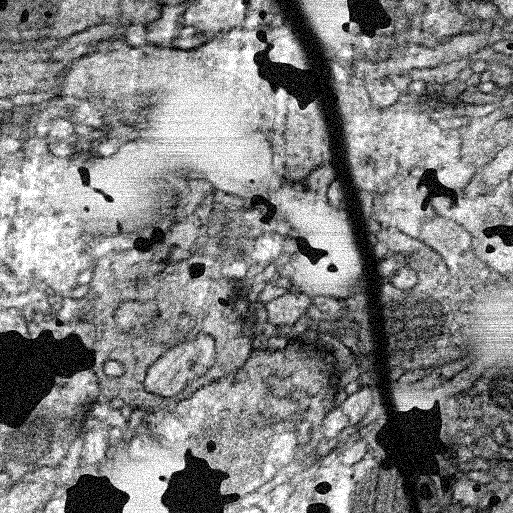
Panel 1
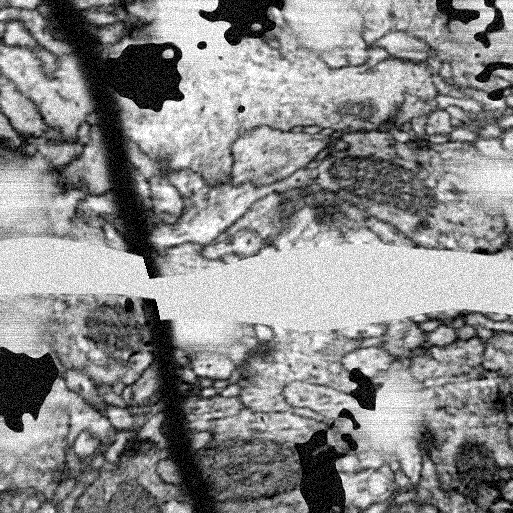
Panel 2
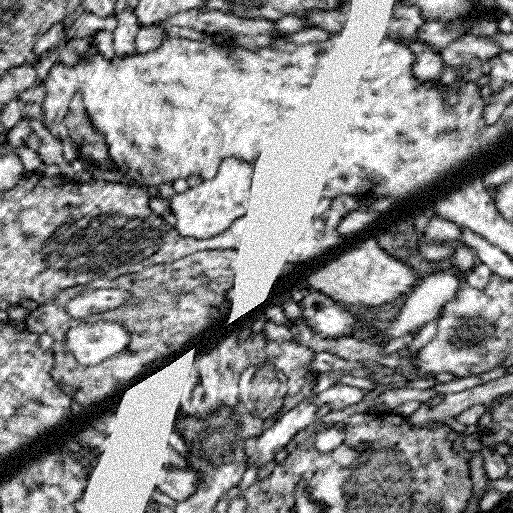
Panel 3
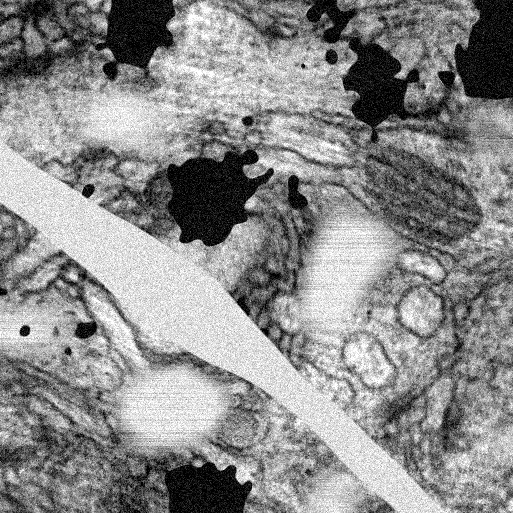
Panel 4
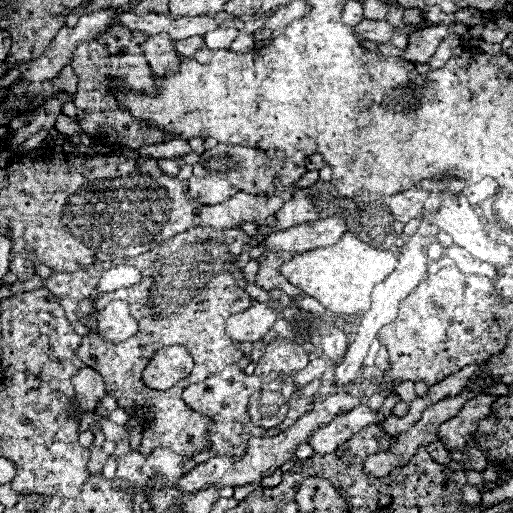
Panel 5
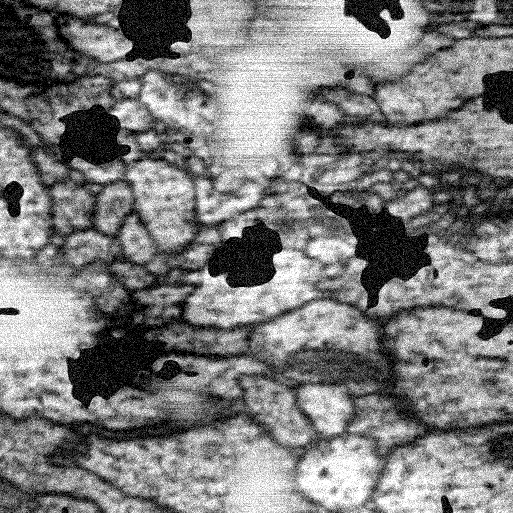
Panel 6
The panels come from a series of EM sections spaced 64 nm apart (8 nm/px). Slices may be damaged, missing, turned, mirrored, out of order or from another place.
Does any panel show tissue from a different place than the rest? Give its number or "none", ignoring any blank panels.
6

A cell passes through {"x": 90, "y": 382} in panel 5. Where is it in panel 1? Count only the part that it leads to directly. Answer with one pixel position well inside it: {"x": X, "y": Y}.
{"x": 96, "y": 443}

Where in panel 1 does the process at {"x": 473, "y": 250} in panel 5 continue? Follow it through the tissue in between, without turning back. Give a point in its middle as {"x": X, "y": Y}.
{"x": 405, "y": 206}

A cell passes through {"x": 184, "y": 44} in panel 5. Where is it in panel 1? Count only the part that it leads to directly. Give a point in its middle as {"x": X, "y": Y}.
{"x": 187, "y": 38}

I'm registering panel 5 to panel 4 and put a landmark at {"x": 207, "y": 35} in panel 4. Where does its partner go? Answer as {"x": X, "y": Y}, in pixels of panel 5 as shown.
{"x": 323, "y": 56}

